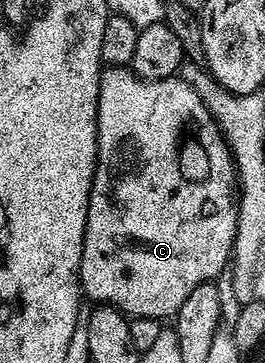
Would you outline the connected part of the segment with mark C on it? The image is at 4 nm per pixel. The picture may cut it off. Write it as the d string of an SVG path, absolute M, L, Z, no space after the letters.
M106 67L101 74L99 102L97 103L97 169L93 175L93 185L87 206L87 226L83 238L83 258L81 259L81 291L98 305L109 304L132 318L142 316L164 321L165 316L176 317L179 306L187 302L187 294L195 286L216 281L221 271L226 271L233 254L233 243L237 233L237 201L239 185L237 170L233 167L233 156L225 145L213 114L200 100L199 94L182 78L169 76L166 80L141 80L128 67Z

